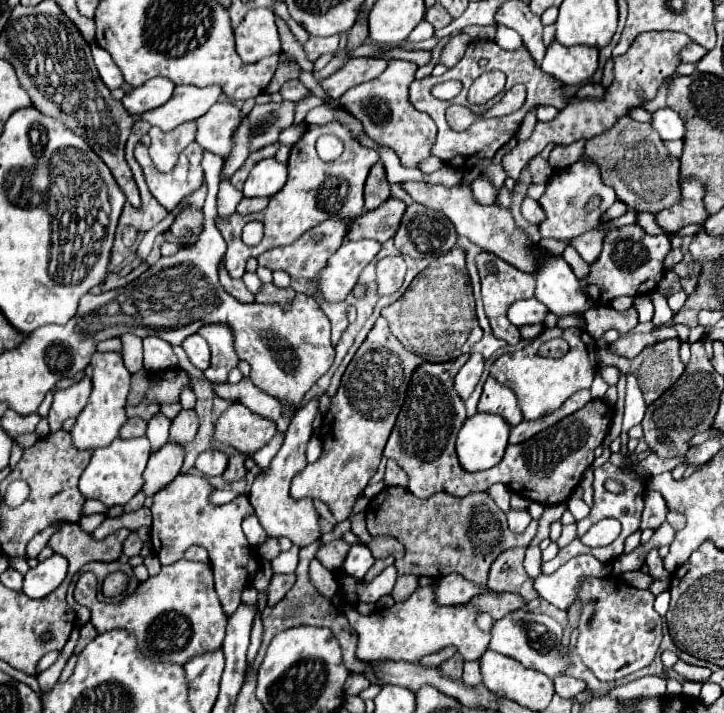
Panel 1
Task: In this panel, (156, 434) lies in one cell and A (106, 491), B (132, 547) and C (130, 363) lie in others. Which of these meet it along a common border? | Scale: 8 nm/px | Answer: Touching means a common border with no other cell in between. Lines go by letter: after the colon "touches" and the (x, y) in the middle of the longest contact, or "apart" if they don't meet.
A: touches (149, 442)
B: apart
C: apart

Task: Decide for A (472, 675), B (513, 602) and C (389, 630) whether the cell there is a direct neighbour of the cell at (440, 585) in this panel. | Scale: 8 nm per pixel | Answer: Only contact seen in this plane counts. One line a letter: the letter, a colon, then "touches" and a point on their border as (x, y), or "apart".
A: apart
B: touches (476, 595)
C: touches (443, 604)

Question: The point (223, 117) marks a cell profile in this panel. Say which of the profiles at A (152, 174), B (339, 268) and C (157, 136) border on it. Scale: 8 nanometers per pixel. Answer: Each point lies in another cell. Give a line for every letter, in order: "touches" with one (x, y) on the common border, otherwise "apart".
A: touches (200, 145)
B: apart
C: touches (196, 130)

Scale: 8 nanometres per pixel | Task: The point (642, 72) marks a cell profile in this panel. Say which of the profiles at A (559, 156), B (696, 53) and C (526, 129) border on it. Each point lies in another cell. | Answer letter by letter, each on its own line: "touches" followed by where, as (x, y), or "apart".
A: touches (572, 142)
B: touches (682, 52)
C: touches (529, 136)

